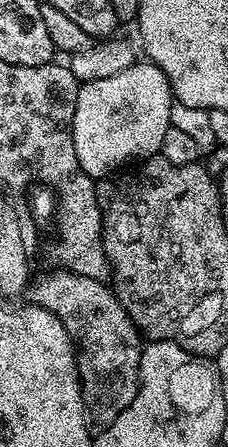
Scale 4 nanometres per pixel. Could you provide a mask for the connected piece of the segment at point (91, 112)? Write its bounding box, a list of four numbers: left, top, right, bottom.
[72,59,175,179]

